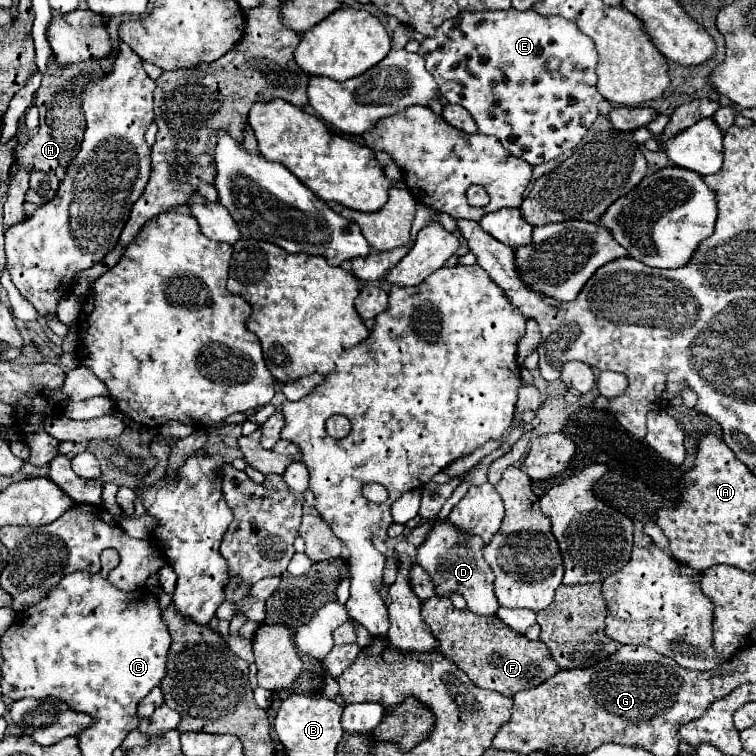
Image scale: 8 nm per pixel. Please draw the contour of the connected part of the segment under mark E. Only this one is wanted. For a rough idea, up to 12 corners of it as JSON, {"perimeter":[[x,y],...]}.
{"perimeter":[[462,11],[420,43],[448,103],[530,165],[598,117],[564,17]]}

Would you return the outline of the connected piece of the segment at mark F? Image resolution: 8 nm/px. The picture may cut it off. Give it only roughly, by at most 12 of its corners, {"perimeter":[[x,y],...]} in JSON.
{"perimeter":[[422,603],[438,649],[476,687],[512,697],[560,671],[542,641]]}

